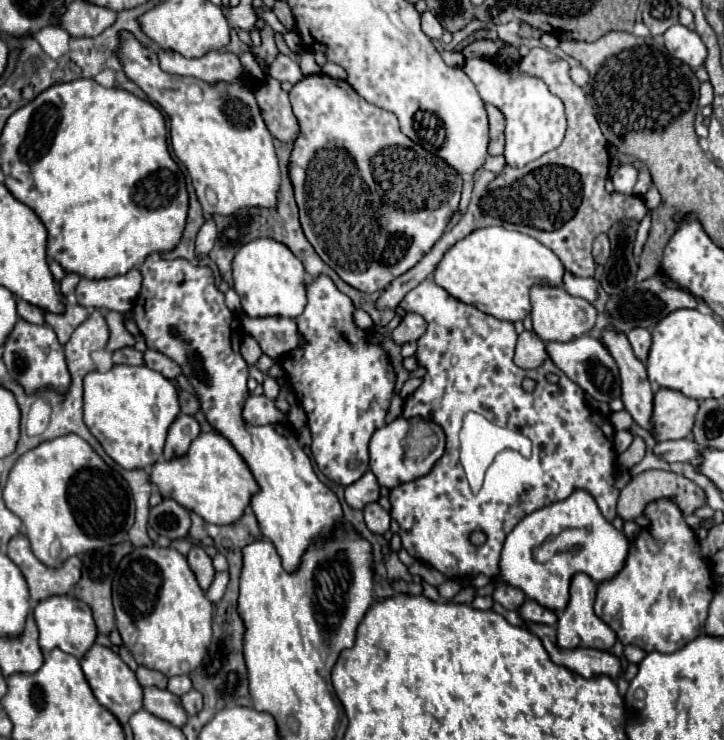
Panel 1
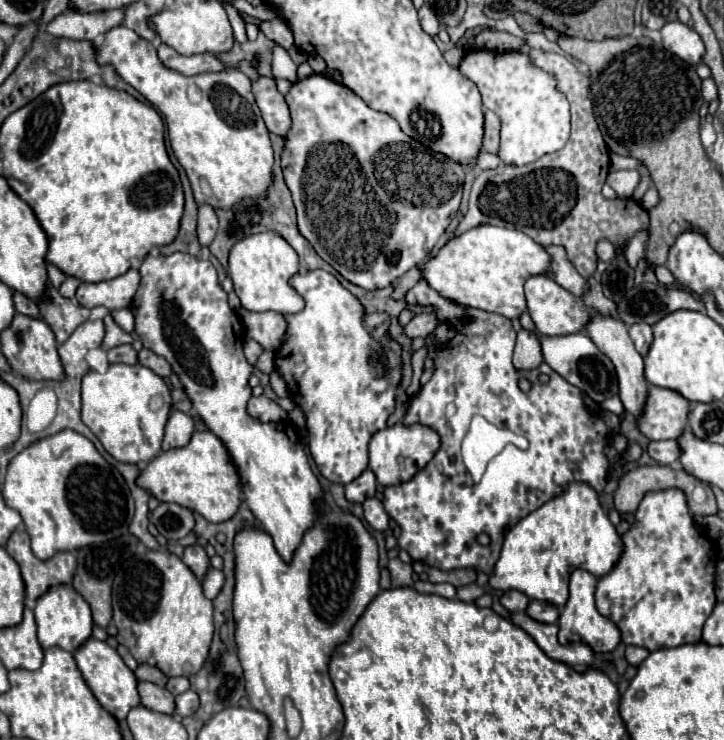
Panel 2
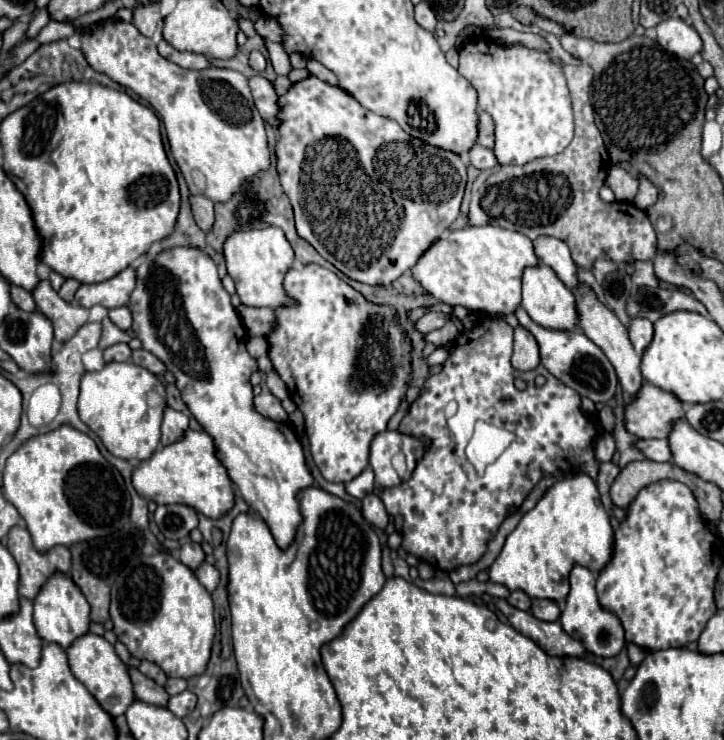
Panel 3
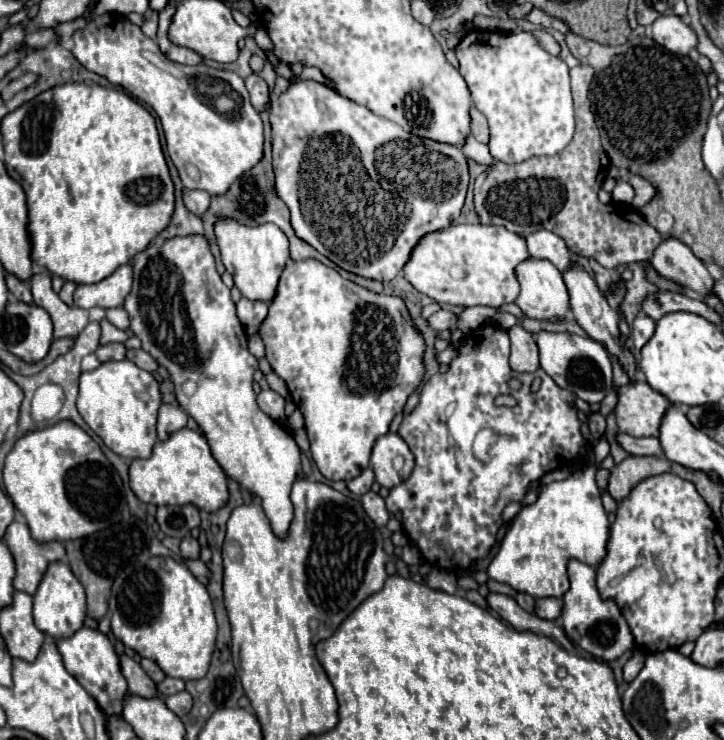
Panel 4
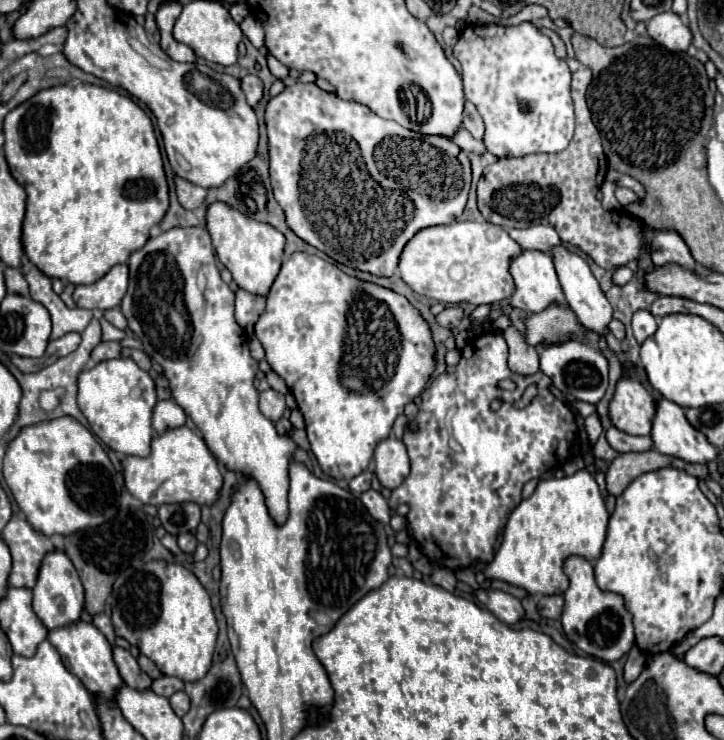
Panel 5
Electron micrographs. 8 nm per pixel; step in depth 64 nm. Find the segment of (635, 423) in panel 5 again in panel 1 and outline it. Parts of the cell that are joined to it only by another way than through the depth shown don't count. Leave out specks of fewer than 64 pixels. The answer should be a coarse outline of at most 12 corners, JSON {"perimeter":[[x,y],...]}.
{"perimeter":[[678,390],[654,394],[654,438],[692,434],[698,402]]}

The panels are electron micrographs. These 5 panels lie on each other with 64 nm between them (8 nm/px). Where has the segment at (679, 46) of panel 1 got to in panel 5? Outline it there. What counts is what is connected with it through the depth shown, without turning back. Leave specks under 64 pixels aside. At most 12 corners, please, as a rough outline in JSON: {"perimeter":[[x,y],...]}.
{"perimeter":[[674,12],[648,22],[648,34],[668,50],[686,52],[690,28]]}

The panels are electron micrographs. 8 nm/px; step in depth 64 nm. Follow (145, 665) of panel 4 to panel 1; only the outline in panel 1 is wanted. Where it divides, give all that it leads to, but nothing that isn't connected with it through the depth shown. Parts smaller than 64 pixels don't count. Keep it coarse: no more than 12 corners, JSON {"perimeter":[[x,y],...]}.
{"perimeter":[[146,666],[136,670],[140,686],[166,690],[168,678]]}

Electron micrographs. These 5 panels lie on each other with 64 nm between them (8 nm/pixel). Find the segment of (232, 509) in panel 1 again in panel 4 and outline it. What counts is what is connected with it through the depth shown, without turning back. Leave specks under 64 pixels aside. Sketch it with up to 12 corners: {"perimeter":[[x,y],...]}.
{"perimeter":[[182,428],[130,464],[144,504],[216,512],[228,476],[202,432]]}

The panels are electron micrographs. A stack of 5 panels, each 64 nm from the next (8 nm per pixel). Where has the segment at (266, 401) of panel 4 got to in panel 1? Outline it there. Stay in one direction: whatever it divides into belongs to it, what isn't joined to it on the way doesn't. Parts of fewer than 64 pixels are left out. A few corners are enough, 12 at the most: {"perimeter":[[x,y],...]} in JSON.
{"perimeter":[[250,394],[244,422],[252,426],[278,424],[284,414],[266,396]]}

